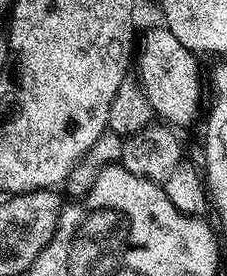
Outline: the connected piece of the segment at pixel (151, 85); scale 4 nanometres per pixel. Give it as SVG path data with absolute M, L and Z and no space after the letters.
M164 26L150 28L143 36L141 33L136 52L136 76L146 91L146 97L154 104L155 117L175 129L188 127L197 118L198 103L202 100L202 80L198 77L199 57L180 46L176 34Z

